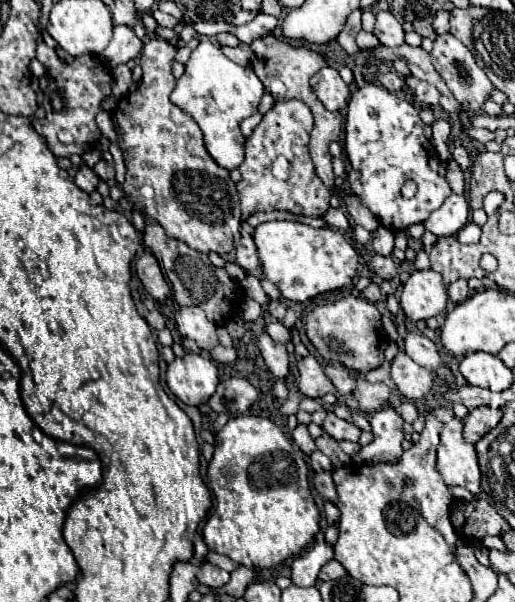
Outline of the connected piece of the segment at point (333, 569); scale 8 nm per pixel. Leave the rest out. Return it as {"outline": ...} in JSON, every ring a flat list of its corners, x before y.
{"outline":[[330,560,328,564,324,564,322,566,322,570,320,570,320,574,318,574,318,580,338,580,338,578,342,578,342,576,346,576,346,570,344,570,344,566,338,562,338,560]]}

